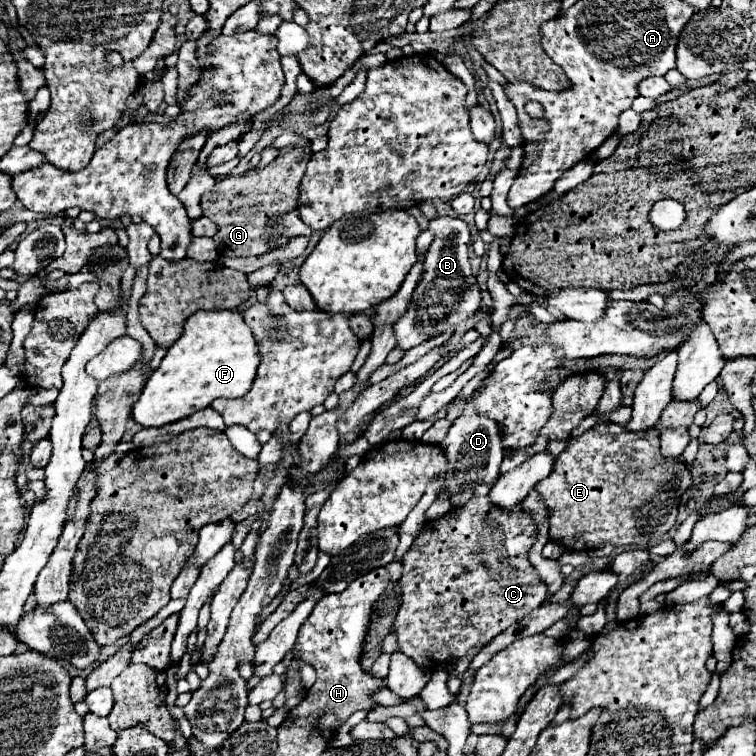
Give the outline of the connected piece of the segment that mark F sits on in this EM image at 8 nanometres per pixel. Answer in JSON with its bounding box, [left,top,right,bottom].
[133,311,259,427]

